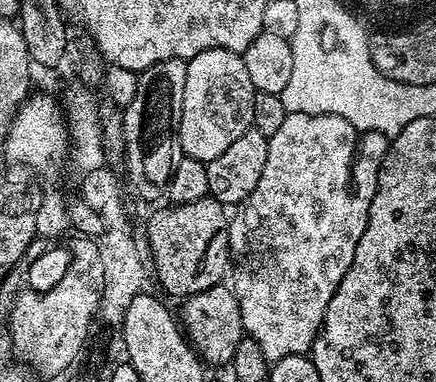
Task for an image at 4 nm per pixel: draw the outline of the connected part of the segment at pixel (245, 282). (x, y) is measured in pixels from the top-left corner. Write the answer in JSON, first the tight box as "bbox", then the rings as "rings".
{"bbox":[229,114,390,364],"rings":[[[286,114],[283,124],[269,135],[267,148],[267,164],[263,167],[263,176],[259,176],[259,184],[255,184],[255,192],[247,196],[247,200],[232,211],[229,219],[229,256],[231,259],[231,289],[237,297],[241,329],[259,348],[263,348],[263,356],[272,364],[283,360],[283,356],[296,354],[308,355],[313,349],[313,342],[321,332],[323,316],[327,316],[327,304],[331,304],[331,296],[339,288],[343,276],[347,276],[347,268],[351,268],[351,260],[355,260],[355,248],[359,248],[359,236],[363,236],[363,228],[369,223],[371,200],[377,191],[379,168],[389,150],[390,139],[378,130],[356,130],[347,120],[330,114]]]}

